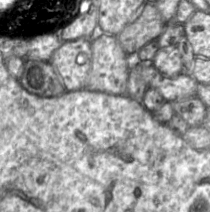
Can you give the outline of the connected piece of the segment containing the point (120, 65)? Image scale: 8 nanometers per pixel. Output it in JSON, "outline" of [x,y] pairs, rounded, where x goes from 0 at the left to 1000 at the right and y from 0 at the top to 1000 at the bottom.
{"outline":[[[467,151],[433,184],[438,302],[410,420],[600,448],[624,269],[586,236],[557,170]]]}

